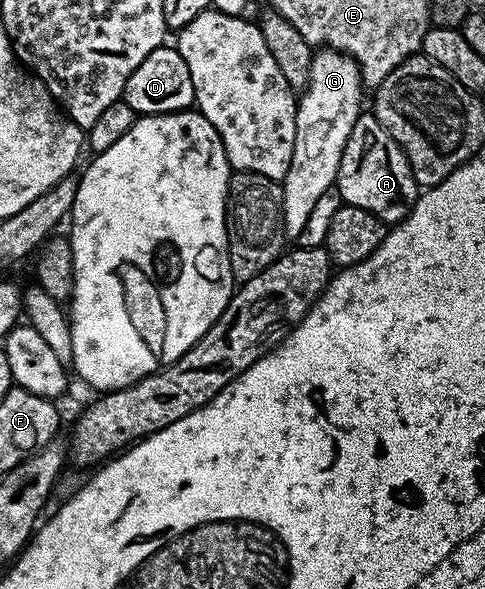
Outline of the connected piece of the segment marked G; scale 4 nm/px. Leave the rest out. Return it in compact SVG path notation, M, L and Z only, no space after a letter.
M320 50L313 55L310 82L299 93L296 105L294 154L290 158L290 170L286 170L282 181L285 237L300 237L302 226L306 226L318 198L335 185L346 138L350 138L354 122L362 115L360 88L360 67L349 56L331 50Z

